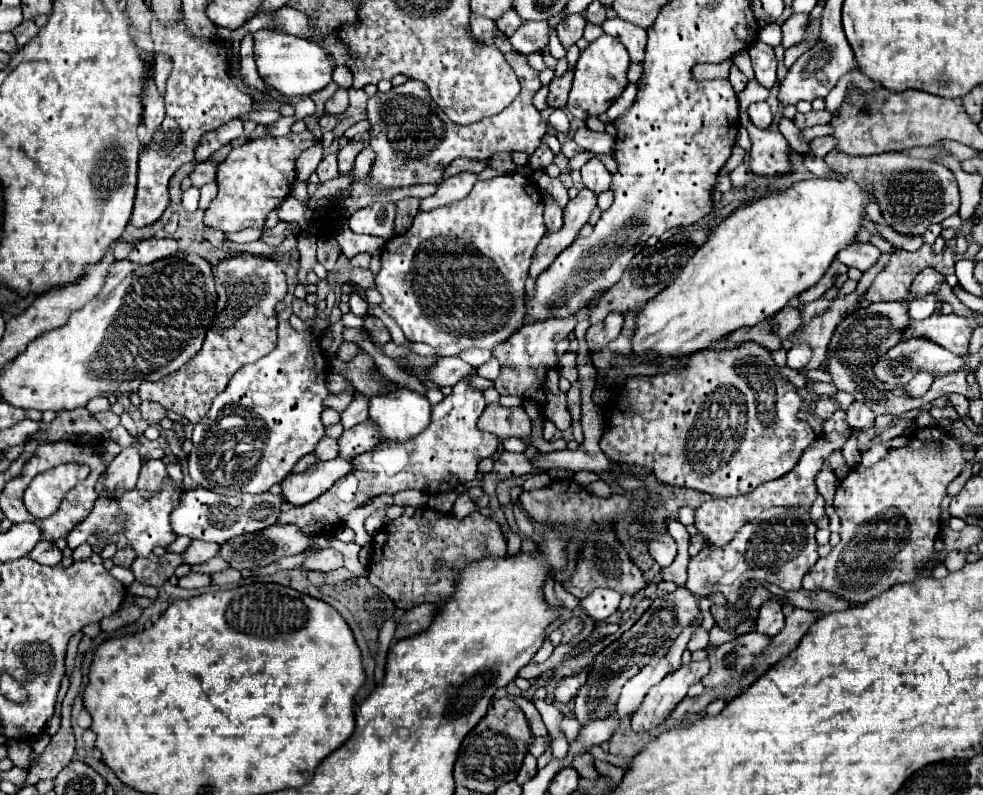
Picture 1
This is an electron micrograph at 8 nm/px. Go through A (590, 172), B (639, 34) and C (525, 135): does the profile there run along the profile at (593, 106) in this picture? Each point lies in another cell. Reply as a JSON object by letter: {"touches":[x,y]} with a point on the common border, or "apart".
{"A":"apart","B":{"touches":[621,43]},"C":"apart"}

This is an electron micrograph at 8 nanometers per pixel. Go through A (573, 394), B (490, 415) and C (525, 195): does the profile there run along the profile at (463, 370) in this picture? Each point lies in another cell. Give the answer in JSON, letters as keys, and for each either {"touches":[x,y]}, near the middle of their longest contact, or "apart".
{"A":"apart","B":"apart","C":{"touches":[447,356]}}

